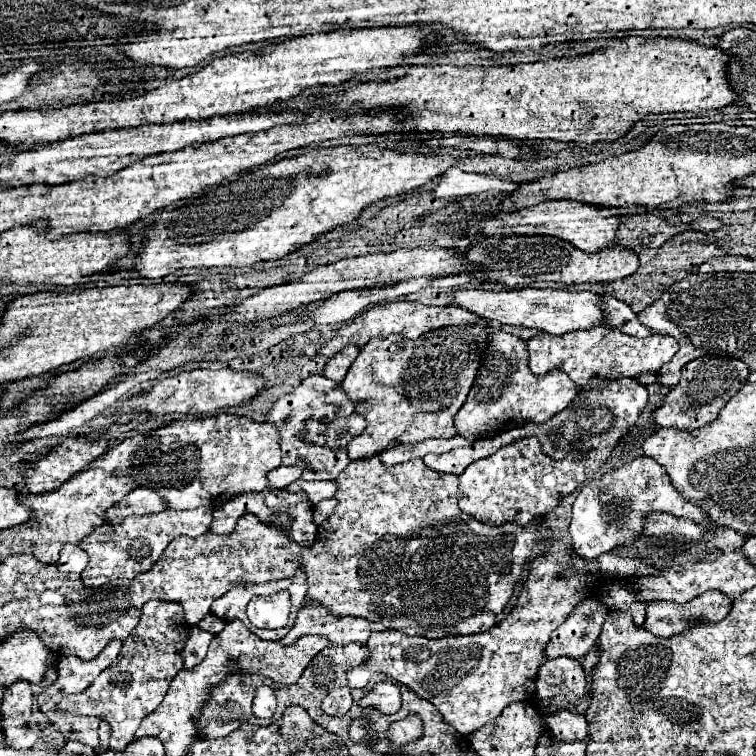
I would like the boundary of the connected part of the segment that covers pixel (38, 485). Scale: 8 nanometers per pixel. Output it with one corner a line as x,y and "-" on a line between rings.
101,435
101,439
97,441
65,439
25,473
27,489
31,493
49,493
59,489
69,477
103,455
107,451
107,443
109,441
105,439
105,435

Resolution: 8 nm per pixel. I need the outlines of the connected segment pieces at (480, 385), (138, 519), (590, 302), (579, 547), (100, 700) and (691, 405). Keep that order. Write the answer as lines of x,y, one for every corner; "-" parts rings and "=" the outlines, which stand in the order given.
493,327
491,345
493,347
487,349
487,355
483,355
483,365
467,395
467,401
455,415
457,435
477,441
525,423
547,421
575,399
577,385
563,371
551,371
545,377
535,377
529,371
529,355
523,339
=
199,507
191,511
165,509
161,513
151,513
151,515
131,515
123,519
119,525
105,523
97,527
91,535
87,535
79,545
89,555
89,565
83,569
81,579
85,587
101,587
117,577
133,579
139,573
149,571
175,537
181,535
199,537
209,531
209,525
211,525
209,507
=
459,289
453,291
453,303
457,307
463,307
477,317
487,319
489,323
507,323
507,325
521,325
521,327
533,327
537,331
547,331
551,335
563,335
567,331
577,329
589,329
595,325
601,325
603,311
599,309
601,301
591,291
565,291
565,289
519,289
519,291
485,291
485,289
=
635,457
607,471
603,477
593,479
583,485
575,505
569,533
573,537
573,547
583,559
595,559
601,553
615,549
621,543
633,543
641,535
643,519
651,511
665,511
675,517
687,517
703,525
713,525
709,515
701,511
695,503
689,503
673,489
665,469
651,457
=
151,599
145,603
139,625
123,641
119,659
107,667
83,693
65,697
57,703
57,711
73,715
99,717
111,727
109,749
123,751
133,739
139,723
163,701
171,679
181,671
181,651
189,639
189,623
179,603
=
705,355
689,361
681,369
681,381
677,387
669,391
661,409
651,415
655,427
677,427
677,429
697,429
717,419
723,405
737,395
737,391
745,385
749,377
749,369
743,361
731,357
713,357

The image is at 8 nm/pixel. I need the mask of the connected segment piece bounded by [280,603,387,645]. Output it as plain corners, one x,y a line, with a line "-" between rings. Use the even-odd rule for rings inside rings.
317,603
299,611
295,624
289,633
280,640
283,645
291,645
303,635
323,635
333,645
367,643
373,631
385,631
383,623
373,623
361,617
335,617
321,609
-
305,613
305,615
303,615

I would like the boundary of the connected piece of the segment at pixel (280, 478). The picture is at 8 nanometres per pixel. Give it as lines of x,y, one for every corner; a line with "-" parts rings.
297,461
297,463
291,465
291,467
281,465
281,467
273,469
273,471
269,471
269,475
267,475
269,485
271,485
273,489
285,489
289,483
293,483
295,479
301,477
301,473
303,473
305,467
307,467
307,461

